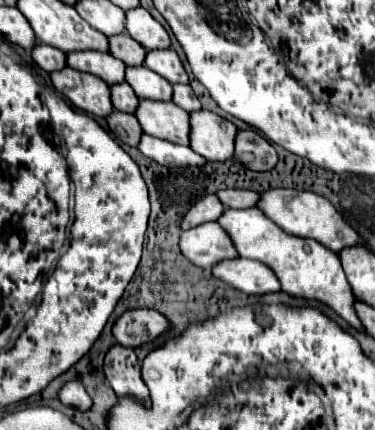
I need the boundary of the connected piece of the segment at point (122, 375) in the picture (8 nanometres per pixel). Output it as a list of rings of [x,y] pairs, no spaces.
[[[115,344],[105,356],[105,378],[119,398],[131,396],[143,406],[151,404],[149,390],[141,378],[141,364],[131,348]]]

